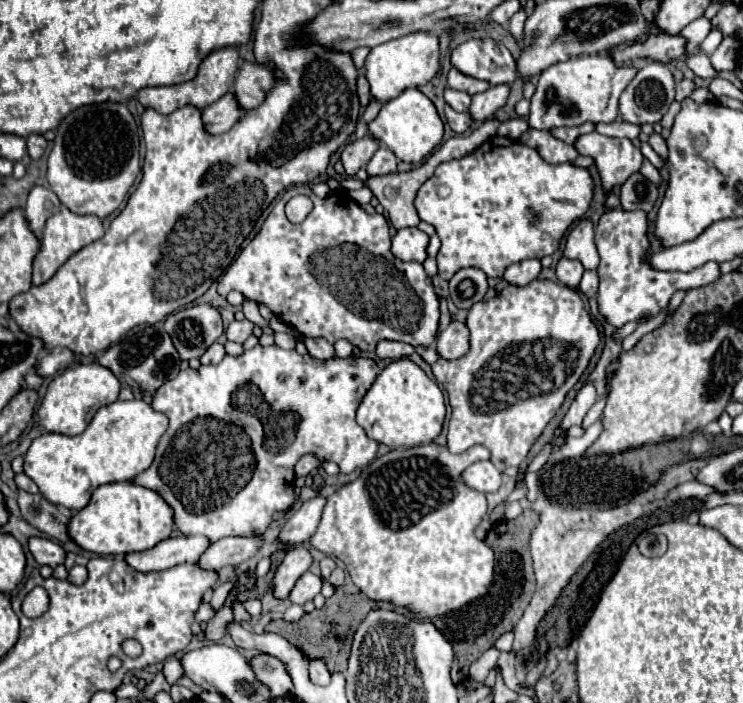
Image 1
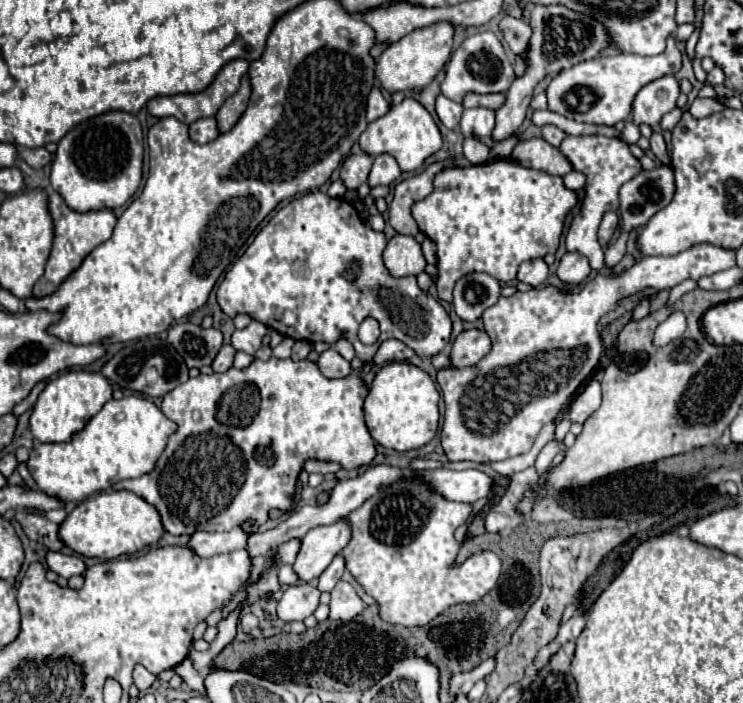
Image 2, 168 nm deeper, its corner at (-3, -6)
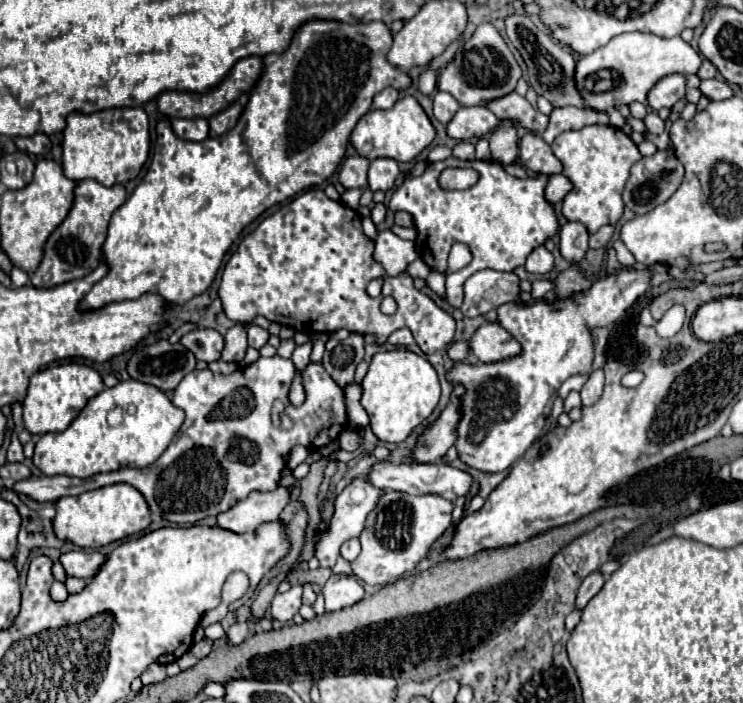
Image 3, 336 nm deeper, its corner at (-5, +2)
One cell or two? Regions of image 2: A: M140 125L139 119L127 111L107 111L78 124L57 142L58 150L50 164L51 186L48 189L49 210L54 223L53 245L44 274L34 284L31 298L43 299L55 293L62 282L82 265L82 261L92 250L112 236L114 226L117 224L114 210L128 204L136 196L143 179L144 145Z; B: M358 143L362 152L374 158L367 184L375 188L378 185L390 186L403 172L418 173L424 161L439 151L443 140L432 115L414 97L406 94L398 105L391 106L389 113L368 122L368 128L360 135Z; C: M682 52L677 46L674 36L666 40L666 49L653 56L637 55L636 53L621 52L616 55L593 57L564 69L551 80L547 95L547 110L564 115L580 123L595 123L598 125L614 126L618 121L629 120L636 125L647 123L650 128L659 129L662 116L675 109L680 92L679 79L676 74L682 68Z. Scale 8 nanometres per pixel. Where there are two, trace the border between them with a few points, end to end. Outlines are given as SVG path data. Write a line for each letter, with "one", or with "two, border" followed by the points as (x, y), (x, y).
A: two, border (50, 189), (54, 189), (75, 210), (85, 211), (100, 208), (111, 208), (113, 210)
B: two, border (374, 158), (378, 154), (387, 153), (397, 162), (402, 172)
C: two, border (675, 75), (660, 76), (646, 84), (632, 101), (630, 118)

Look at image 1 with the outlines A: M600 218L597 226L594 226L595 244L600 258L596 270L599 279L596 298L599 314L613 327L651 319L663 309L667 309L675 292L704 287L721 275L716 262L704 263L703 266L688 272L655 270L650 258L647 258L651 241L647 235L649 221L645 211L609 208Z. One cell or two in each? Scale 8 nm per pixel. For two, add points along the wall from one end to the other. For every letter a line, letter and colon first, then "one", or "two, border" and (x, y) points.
A: one

